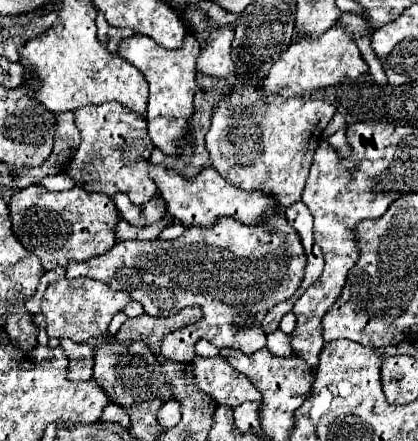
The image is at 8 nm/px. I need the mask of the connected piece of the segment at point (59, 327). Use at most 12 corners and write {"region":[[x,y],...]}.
{"region":[[92,278],[52,284],[42,300],[48,336],[100,338],[130,304]]}

